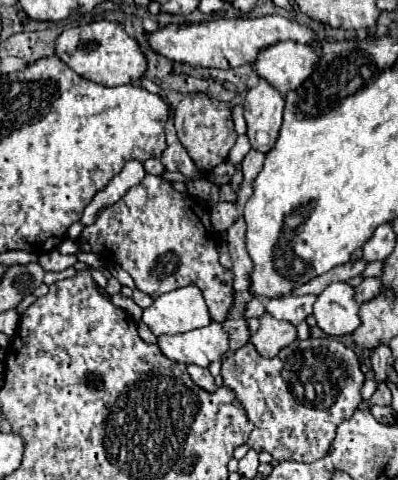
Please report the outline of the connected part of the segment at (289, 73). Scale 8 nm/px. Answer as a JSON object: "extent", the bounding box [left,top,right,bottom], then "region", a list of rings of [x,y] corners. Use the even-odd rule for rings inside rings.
{"extent":[255,41,319,95],"region":[[[281,41],[267,47],[255,59],[255,71],[259,77],[267,79],[281,95],[299,89],[315,71],[319,53],[309,45],[299,45],[293,41]]]}

